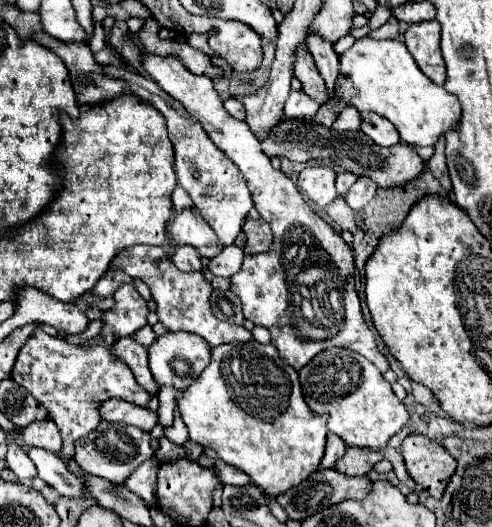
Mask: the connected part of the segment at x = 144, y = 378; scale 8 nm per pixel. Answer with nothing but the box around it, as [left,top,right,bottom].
[112,338,158,394]

